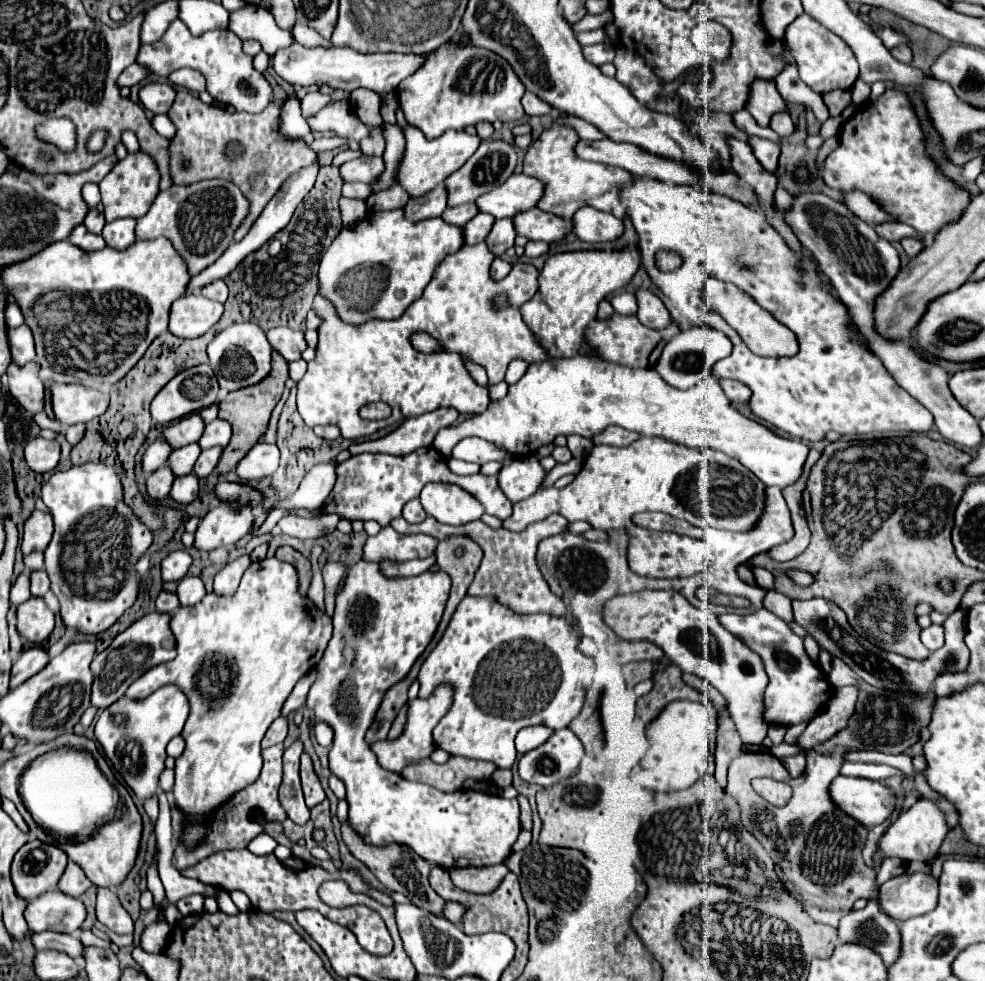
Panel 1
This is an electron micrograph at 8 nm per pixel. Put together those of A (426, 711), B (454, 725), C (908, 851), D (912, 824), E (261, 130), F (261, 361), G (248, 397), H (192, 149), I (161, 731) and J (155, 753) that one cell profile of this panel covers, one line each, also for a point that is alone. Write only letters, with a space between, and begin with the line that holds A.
A
B
C D
E H
F
G
I J

